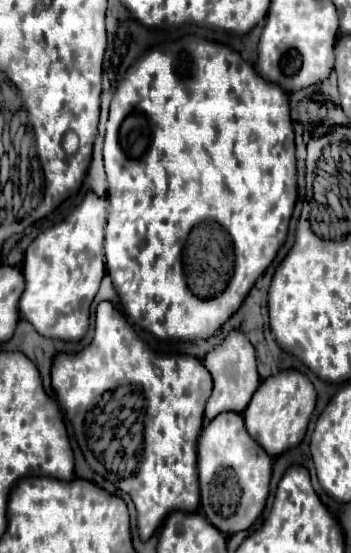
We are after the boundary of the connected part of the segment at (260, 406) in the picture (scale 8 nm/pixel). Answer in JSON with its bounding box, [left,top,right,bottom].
[242,369,316,457]

